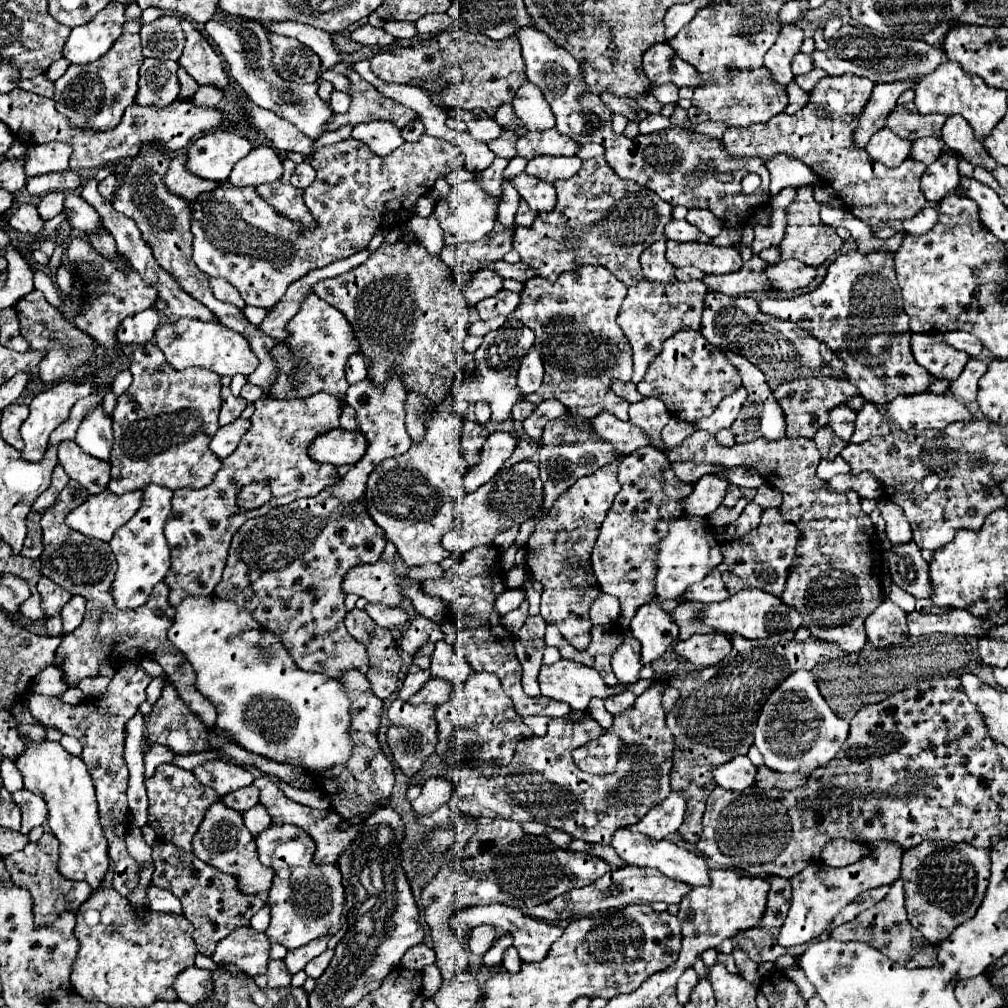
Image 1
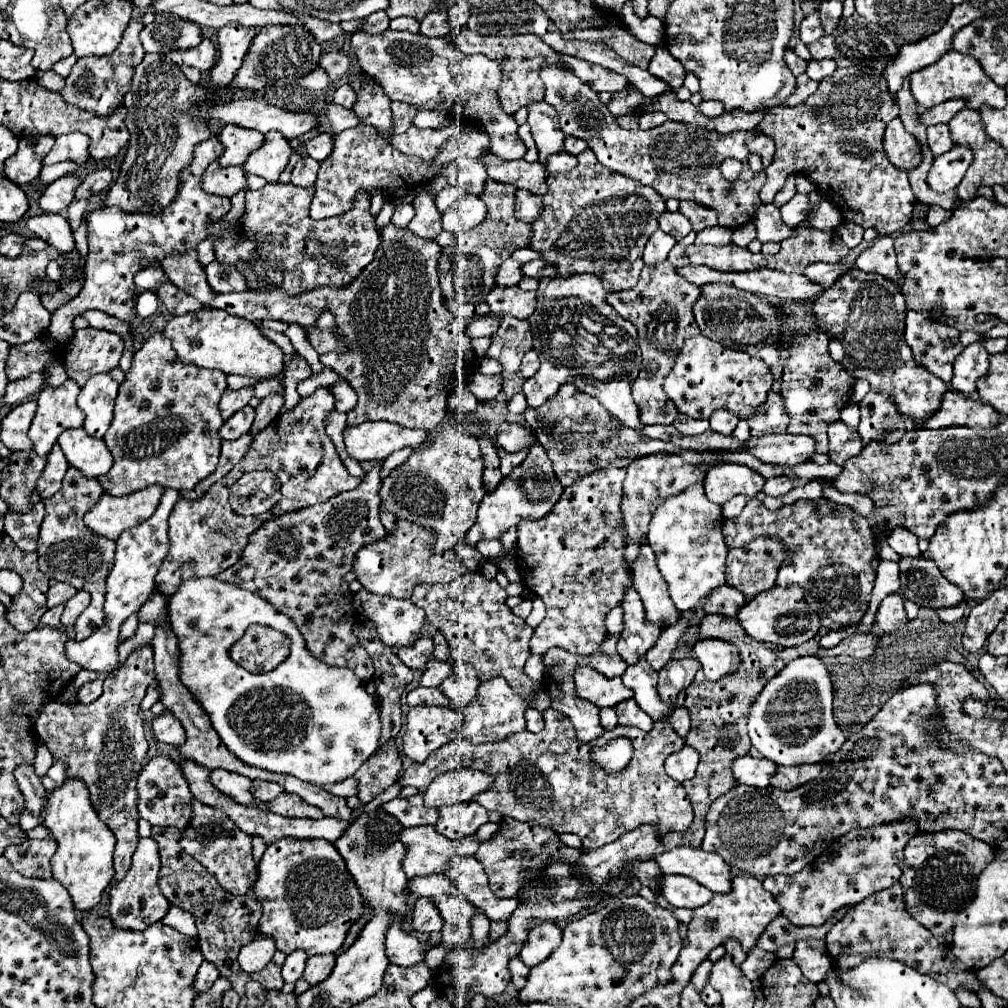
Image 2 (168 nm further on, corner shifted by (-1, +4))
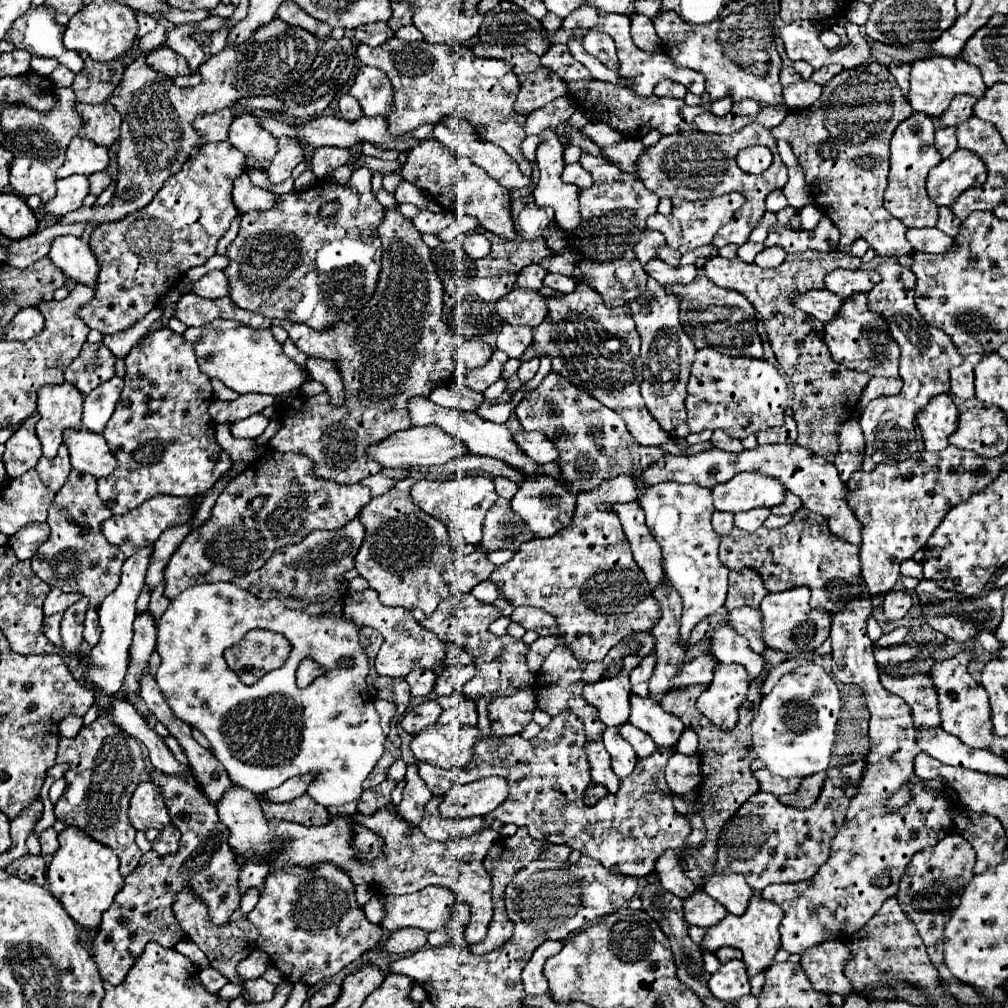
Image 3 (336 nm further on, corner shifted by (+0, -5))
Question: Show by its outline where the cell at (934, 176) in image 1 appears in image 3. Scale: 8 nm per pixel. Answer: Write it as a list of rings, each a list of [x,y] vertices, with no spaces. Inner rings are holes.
[[[957,149],[929,171],[927,193],[941,207],[949,207],[965,189],[981,185],[987,177],[985,163],[967,149]]]

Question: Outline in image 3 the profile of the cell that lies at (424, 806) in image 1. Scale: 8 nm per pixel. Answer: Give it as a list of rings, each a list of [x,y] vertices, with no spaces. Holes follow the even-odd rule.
[[[487,777],[463,787],[451,787],[439,805],[443,819],[487,815],[507,797],[507,781],[503,777]]]

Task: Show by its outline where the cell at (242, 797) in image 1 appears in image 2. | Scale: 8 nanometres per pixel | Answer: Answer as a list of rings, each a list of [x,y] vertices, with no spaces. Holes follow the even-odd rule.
[[[254,780],[252,782],[252,794],[256,794],[256,798],[262,802],[270,802],[272,798],[276,798],[282,792],[284,792],[284,788],[276,782],[266,782],[266,780]]]

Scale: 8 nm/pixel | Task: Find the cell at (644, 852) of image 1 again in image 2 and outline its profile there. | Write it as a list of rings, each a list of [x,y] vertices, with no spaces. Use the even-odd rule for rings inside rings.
[[[680,846],[656,856],[656,862],[664,874],[688,876],[712,892],[728,894],[732,890],[732,868],[720,858],[720,854]]]

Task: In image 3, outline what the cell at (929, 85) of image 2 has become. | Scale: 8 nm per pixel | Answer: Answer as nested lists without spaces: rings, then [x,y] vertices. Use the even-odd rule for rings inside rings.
[[[931,57],[931,59],[919,59],[913,63],[911,71],[911,89],[909,89],[909,103],[913,111],[921,111],[929,117],[939,117],[951,103],[951,99],[959,93],[971,95],[975,99],[981,99],[981,95],[987,91],[979,67],[955,57]]]

